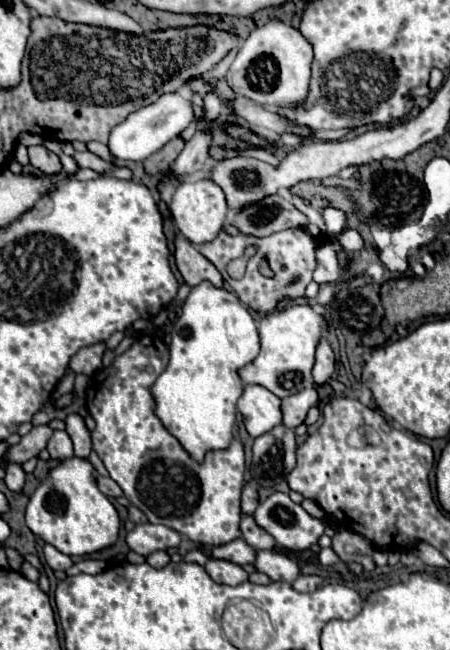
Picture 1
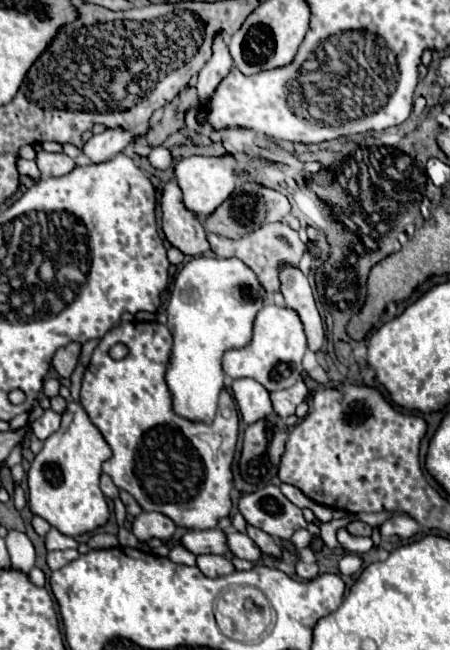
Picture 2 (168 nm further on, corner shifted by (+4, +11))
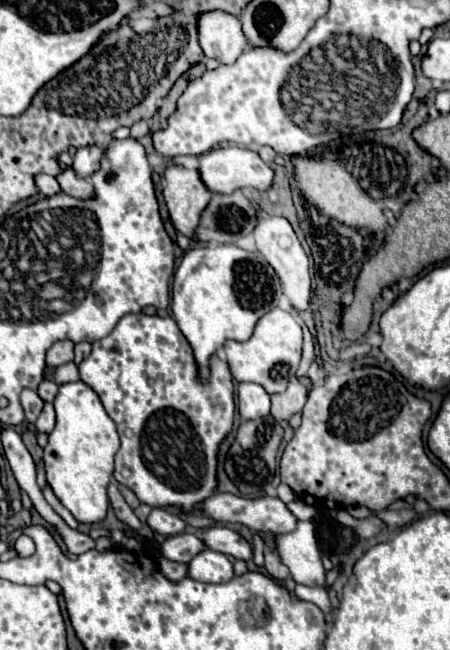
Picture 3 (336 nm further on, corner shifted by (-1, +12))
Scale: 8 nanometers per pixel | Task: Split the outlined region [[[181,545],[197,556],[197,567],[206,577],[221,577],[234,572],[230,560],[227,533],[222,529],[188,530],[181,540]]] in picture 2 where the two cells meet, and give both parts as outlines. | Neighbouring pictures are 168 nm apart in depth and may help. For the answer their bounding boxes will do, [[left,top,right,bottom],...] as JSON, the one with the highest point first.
[[181,528,230,556],[195,554,234,577]]

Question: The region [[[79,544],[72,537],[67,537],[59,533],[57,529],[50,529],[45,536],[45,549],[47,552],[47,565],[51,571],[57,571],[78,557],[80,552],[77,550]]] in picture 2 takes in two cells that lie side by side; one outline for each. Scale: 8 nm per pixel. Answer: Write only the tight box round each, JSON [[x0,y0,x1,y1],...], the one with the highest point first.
[[45,529,79,553],[46,549,80,571]]

